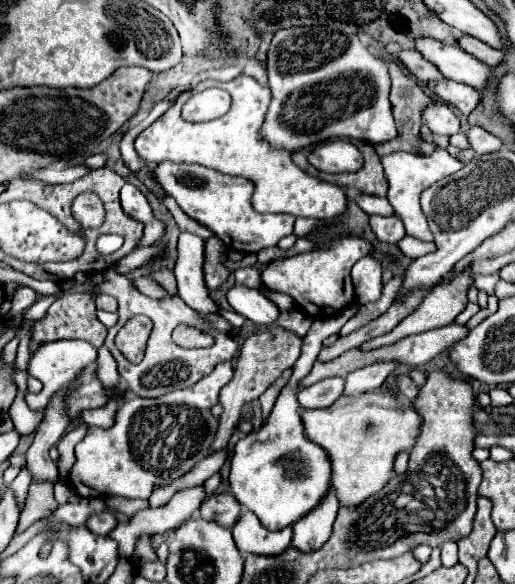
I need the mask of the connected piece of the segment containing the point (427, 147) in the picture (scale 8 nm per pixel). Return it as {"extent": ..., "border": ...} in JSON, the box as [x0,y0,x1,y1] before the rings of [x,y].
{"extent":[374,61,436,157],"border":[[[390,61],[388,63],[390,67],[390,77],[392,77],[392,93],[390,93],[390,101],[392,101],[392,111],[394,111],[394,119],[396,119],[396,125],[398,125],[398,131],[400,131],[400,137],[390,141],[390,143],[384,143],[384,145],[374,145],[378,155],[384,157],[388,153],[394,153],[394,151],[408,151],[408,153],[414,153],[414,155],[428,155],[432,151],[436,151],[436,145],[434,143],[424,143],[420,141],[420,127],[422,127],[422,111],[424,111],[424,105],[434,105],[436,101],[432,97],[428,97],[422,87],[418,85],[418,81],[412,77],[412,75],[406,75],[402,71],[402,67],[396,63],[396,61]]]}

